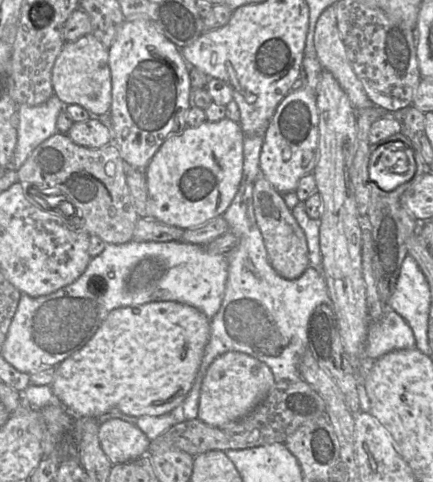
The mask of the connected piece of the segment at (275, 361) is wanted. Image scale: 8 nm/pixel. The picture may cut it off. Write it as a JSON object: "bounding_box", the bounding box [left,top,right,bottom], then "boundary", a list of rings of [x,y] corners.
{"bounding_box":[180,134,331,420],"boundary":[[[245,134],[242,178],[234,199],[222,214],[238,243],[226,254],[228,277],[223,300],[218,312],[210,320],[210,336],[196,379],[180,405],[180,416],[186,420],[198,416],[201,384],[208,367],[228,351],[246,353],[265,363],[271,369],[275,382],[303,380],[299,363],[308,350],[309,317],[320,304],[331,305],[320,269],[309,265],[301,276],[290,280],[281,277],[269,262],[253,209],[253,189],[260,175],[259,158],[263,138],[264,134]]]}

